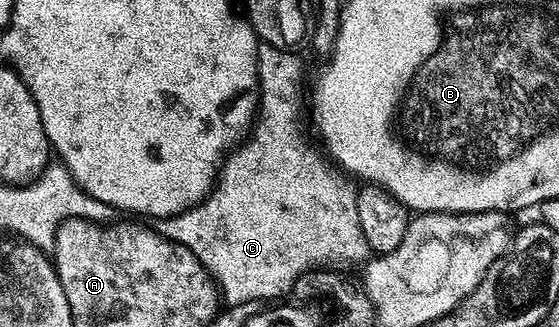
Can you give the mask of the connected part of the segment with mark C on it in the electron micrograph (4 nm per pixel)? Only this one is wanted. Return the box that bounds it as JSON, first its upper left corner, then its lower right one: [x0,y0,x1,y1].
[158,42,370,304]

